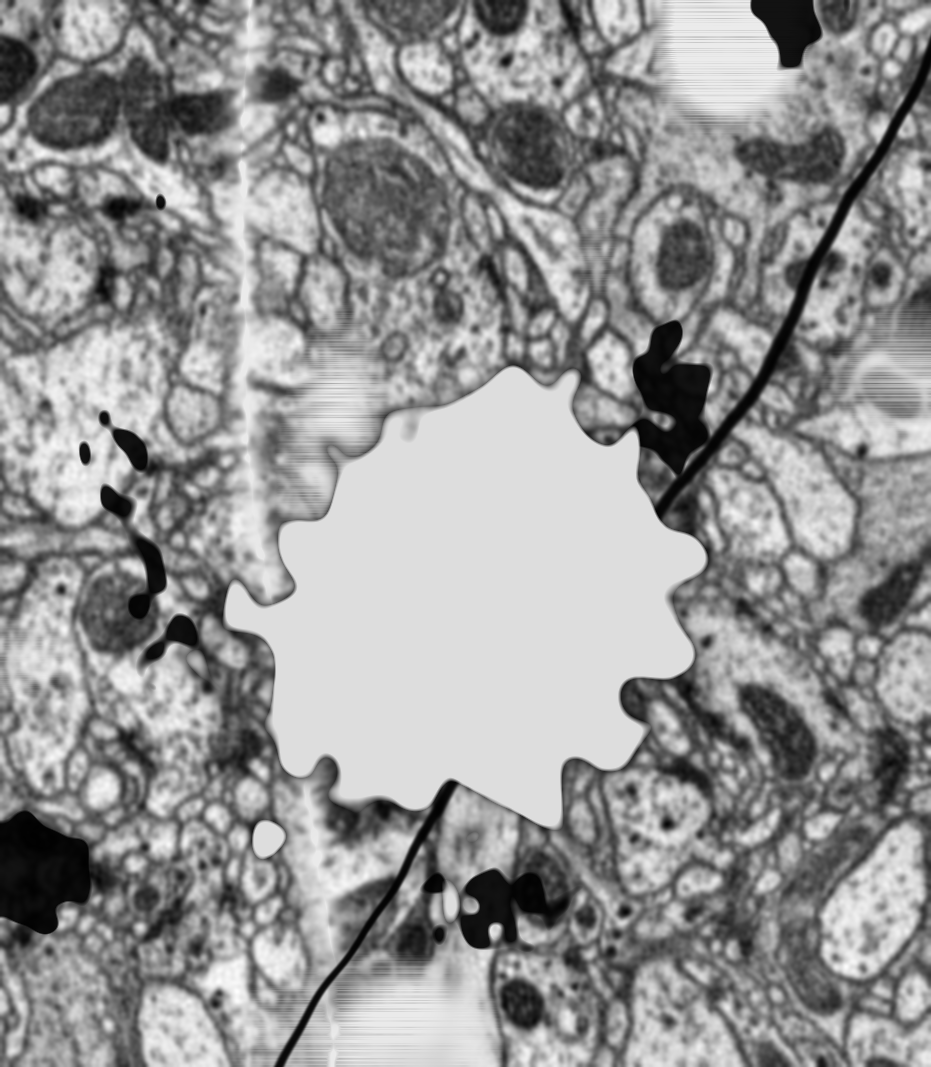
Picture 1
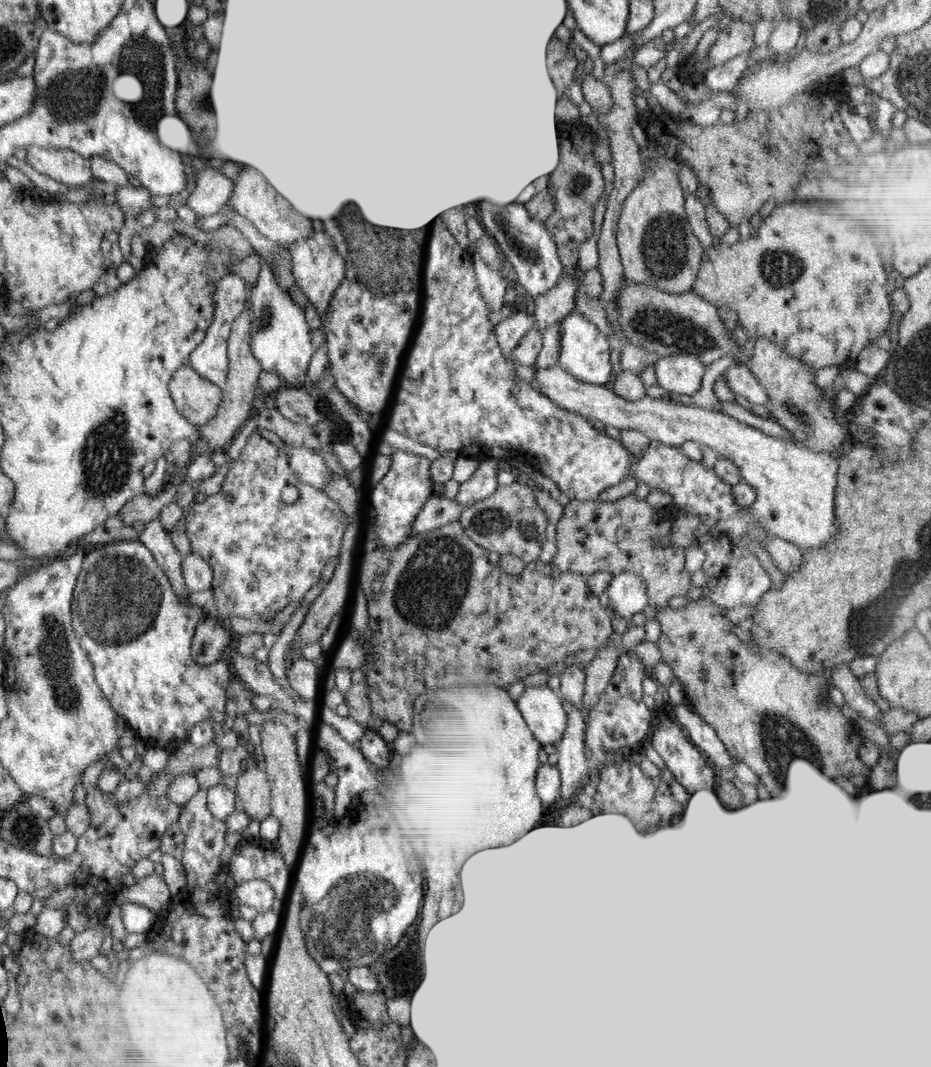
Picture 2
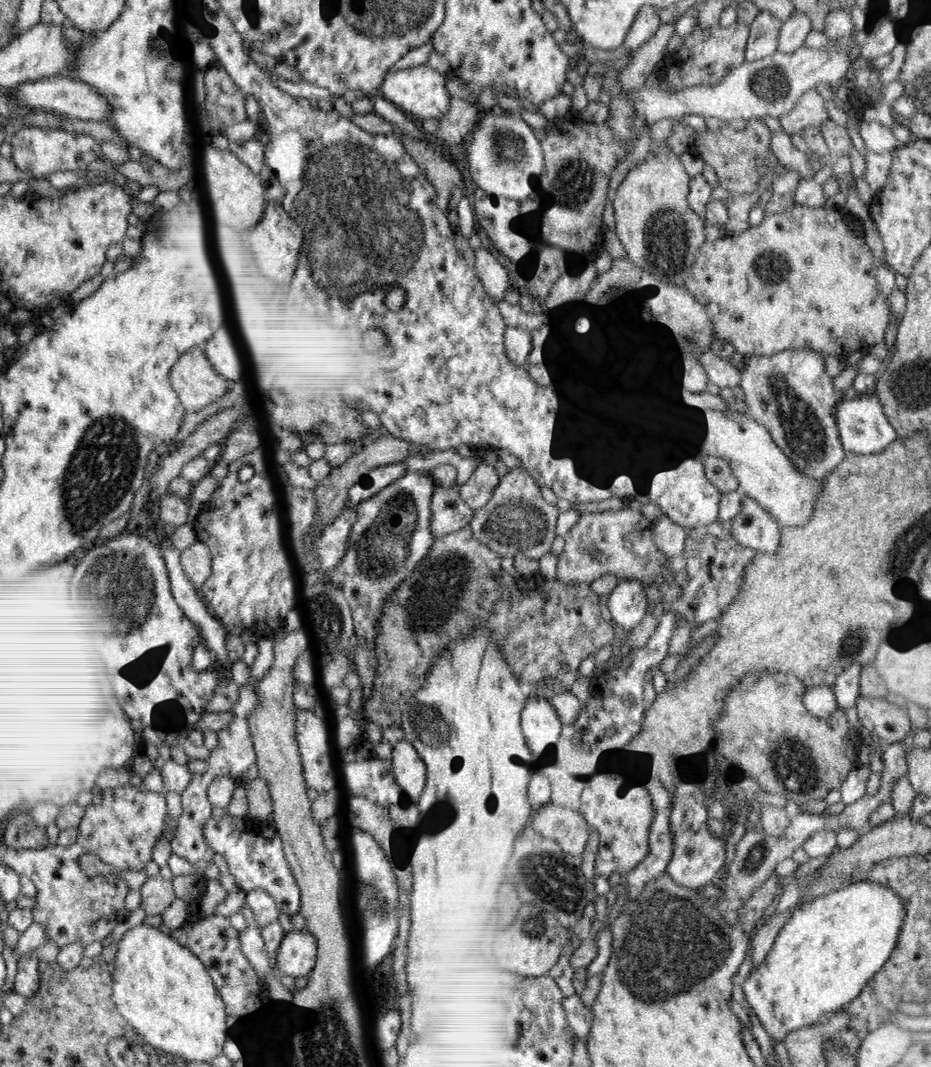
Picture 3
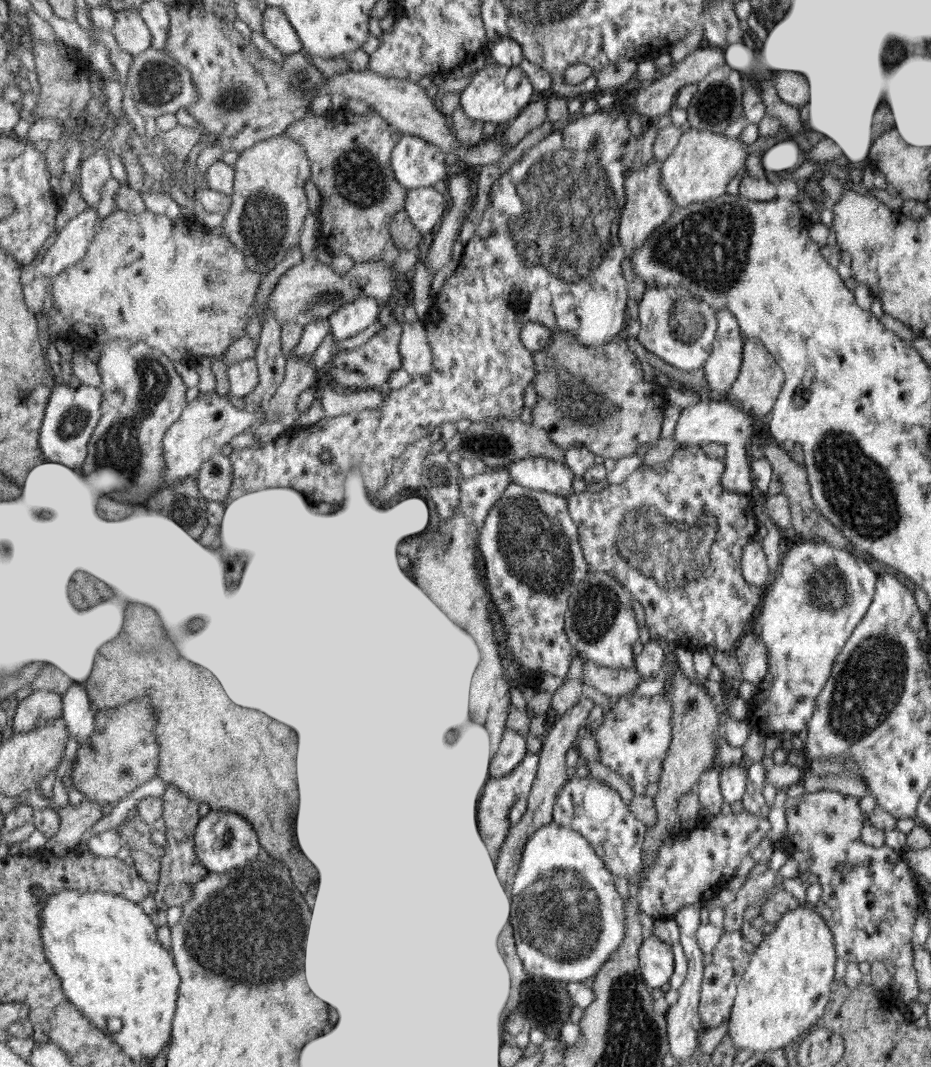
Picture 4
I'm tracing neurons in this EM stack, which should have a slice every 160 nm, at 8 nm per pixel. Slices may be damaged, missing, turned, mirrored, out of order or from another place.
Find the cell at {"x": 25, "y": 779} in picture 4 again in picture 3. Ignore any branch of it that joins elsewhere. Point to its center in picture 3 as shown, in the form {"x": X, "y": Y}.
{"x": 930, "y": 775}

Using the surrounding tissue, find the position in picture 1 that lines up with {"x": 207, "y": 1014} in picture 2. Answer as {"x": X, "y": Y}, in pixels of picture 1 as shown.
{"x": 204, "y": 1024}

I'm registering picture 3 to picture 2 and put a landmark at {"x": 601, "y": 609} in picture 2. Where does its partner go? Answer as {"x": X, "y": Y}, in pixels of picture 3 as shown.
{"x": 604, "y": 612}

